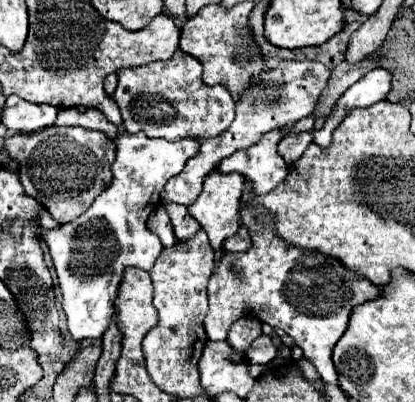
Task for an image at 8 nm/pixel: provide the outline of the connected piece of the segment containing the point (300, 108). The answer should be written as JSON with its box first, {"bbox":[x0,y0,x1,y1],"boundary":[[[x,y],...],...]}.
{"bbox":[162,60,330,206],"boundary":[[[280,60],[280,64],[262,76],[258,76],[248,90],[242,92],[240,100],[236,102],[236,118],[230,124],[230,128],[206,142],[202,142],[198,154],[186,162],[186,168],[178,174],[172,176],[166,186],[162,188],[162,204],[174,202],[174,204],[184,204],[190,206],[196,196],[202,190],[206,172],[210,172],[214,166],[218,166],[226,156],[230,156],[236,150],[244,150],[260,140],[262,134],[274,130],[274,128],[284,128],[292,126],[304,116],[310,116],[318,104],[318,98],[322,90],[326,88],[330,78],[330,70],[318,62],[312,60]]]}

